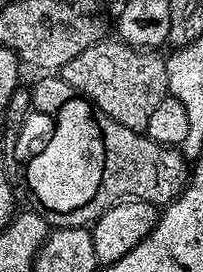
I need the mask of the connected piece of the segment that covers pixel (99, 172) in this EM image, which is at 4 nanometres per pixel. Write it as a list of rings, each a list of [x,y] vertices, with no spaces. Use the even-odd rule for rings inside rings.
[[[73,94],[55,116],[56,129],[48,145],[28,164],[28,188],[41,204],[39,207],[49,226],[76,228],[72,216],[80,216],[84,208],[92,208],[96,196],[108,192],[108,184],[104,184],[104,172],[108,172],[108,132],[104,128],[113,124],[114,118],[79,94]]]

